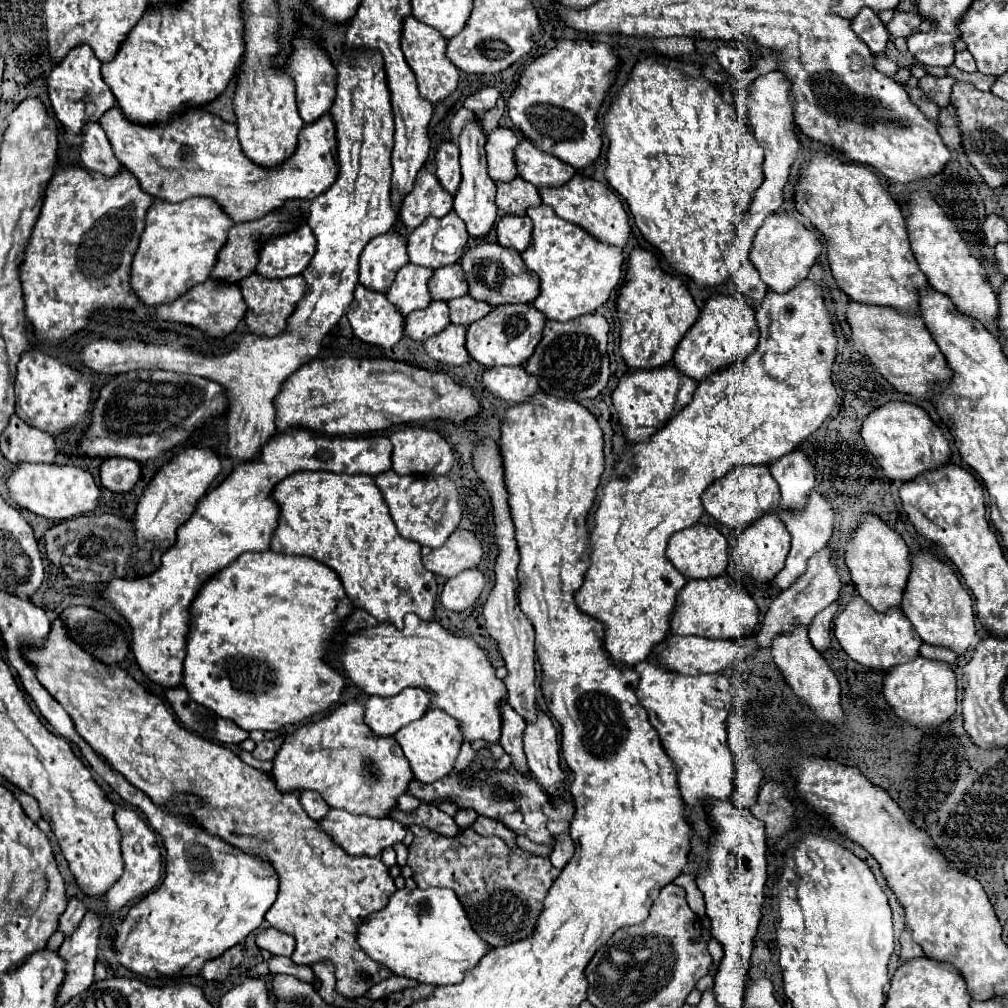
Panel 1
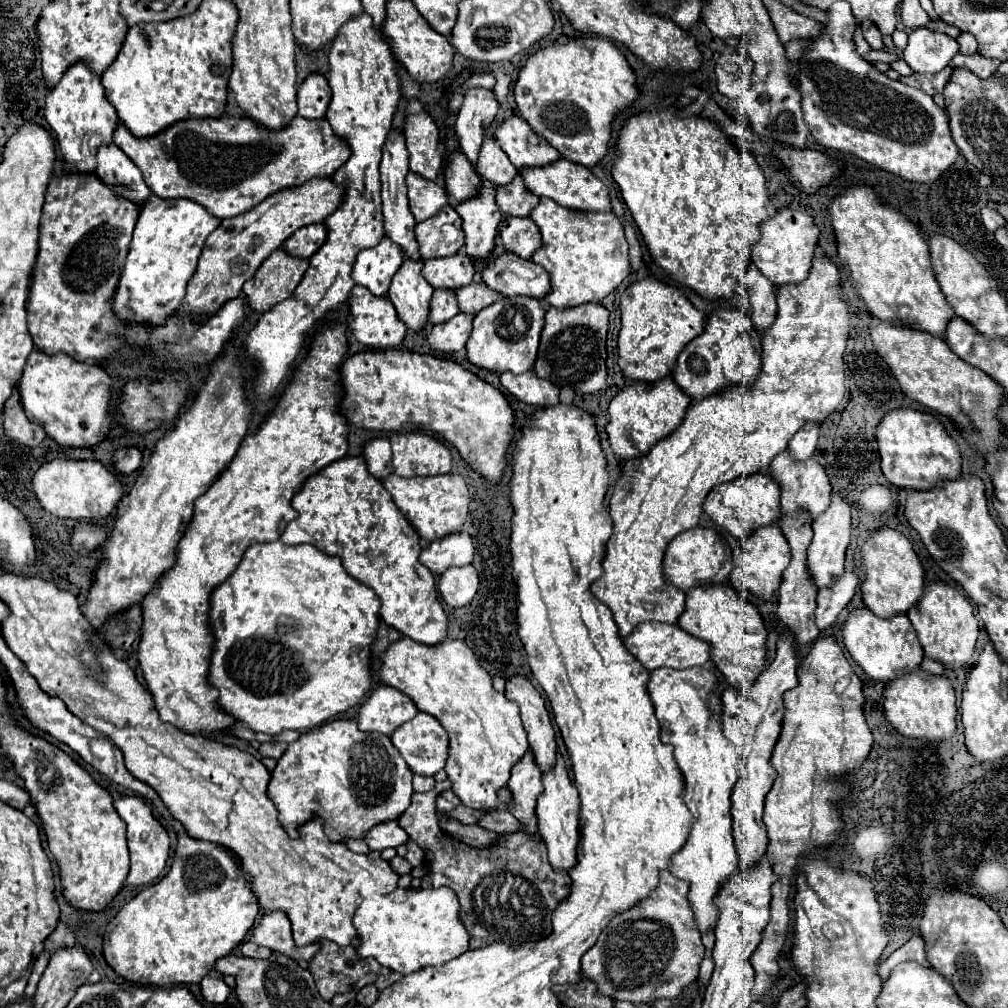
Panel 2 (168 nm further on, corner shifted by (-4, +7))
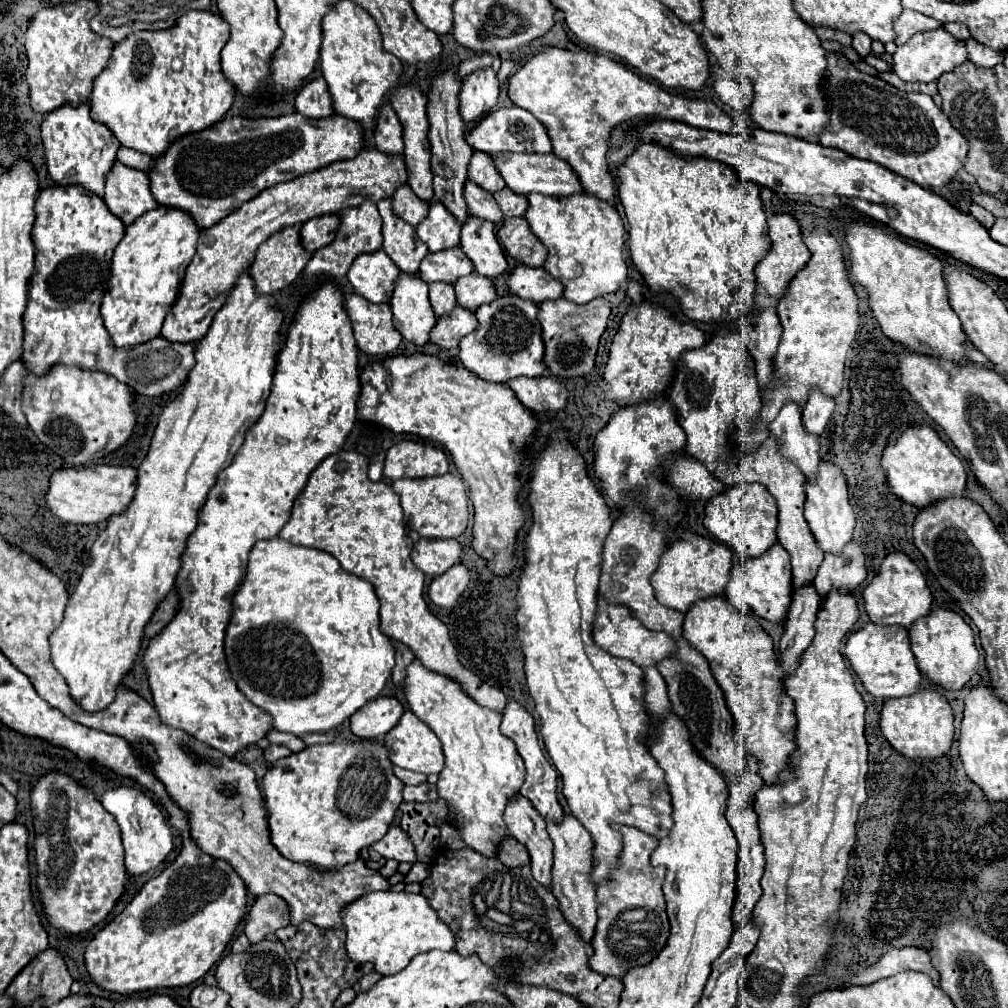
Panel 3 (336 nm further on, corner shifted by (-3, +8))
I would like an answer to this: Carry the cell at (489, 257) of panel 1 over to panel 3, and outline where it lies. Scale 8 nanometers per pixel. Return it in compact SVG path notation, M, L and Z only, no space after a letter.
M518 264L510 272L506 284L508 284L512 294L526 298L526 300L532 300L536 304L560 298L562 292L564 292L562 282L552 278L546 270L530 268L530 266L524 266L524 264Z

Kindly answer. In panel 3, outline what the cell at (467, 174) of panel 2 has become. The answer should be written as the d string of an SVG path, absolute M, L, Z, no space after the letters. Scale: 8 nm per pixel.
M474 182L464 184L464 200L468 204L470 214L484 218L484 220L492 220L492 222L502 220L502 212L500 212L498 202L494 200L494 196L490 192L474 186Z

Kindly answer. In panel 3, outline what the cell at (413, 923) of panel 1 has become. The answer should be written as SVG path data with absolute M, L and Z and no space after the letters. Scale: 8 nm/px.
M370 892L342 912L346 926L346 952L354 962L372 962L376 972L390 976L408 966L408 962L430 950L450 952L454 948L454 932L434 914L424 894L410 892Z

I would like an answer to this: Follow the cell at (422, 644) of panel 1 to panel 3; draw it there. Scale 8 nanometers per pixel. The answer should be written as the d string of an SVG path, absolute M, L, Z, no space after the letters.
M414 658L406 670L404 694L410 710L426 722L442 742L446 766L436 786L440 798L448 802L464 842L484 856L494 856L498 842L508 836L502 820L506 802L518 794L526 774L518 748L500 732L502 714L478 706L478 702L462 692L462 686L458 686L454 678L426 670L418 658Z

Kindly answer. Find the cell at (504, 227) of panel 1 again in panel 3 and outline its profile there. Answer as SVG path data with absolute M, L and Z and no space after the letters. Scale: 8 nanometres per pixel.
M506 218L498 230L498 238L504 250L518 262L540 268L546 260L546 246L532 234L526 218Z

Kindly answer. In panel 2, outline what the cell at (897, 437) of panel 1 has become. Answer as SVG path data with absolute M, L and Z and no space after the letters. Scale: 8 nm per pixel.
M903 407L889 411L877 427L877 443L881 457L881 471L885 479L907 491L927 491L935 483L959 479L961 475L961 453L957 443L947 435L941 421L933 415Z

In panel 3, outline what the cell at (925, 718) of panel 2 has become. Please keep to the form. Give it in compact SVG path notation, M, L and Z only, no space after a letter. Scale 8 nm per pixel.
M920 688L906 698L890 698L880 712L884 738L906 758L936 758L950 750L954 738L954 716L948 700L936 688Z

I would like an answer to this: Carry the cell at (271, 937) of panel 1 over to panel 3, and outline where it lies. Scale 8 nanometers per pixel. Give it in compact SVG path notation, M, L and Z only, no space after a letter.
M266 894L262 898L256 898L252 910L246 916L244 934L252 944L264 940L268 934L288 926L290 912L288 904L282 902L276 894Z

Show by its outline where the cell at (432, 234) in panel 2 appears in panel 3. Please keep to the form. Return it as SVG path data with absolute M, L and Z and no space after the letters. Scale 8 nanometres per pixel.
M434 200L430 204L426 220L416 228L416 234L430 252L440 252L460 244L460 228L462 224L448 212L448 208L442 206L442 202Z

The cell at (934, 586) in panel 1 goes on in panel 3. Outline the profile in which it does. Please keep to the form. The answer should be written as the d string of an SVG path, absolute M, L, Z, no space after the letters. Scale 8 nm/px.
M934 608L926 618L918 618L918 622L910 626L910 642L920 672L944 688L960 690L976 672L980 654L974 642L974 632L954 610Z

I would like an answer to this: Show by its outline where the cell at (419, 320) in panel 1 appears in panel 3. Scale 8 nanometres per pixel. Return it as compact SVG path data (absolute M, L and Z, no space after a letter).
M434 282L430 284L430 304L434 308L434 314L440 318L442 314L450 314L450 310L456 308L456 294L452 284Z

